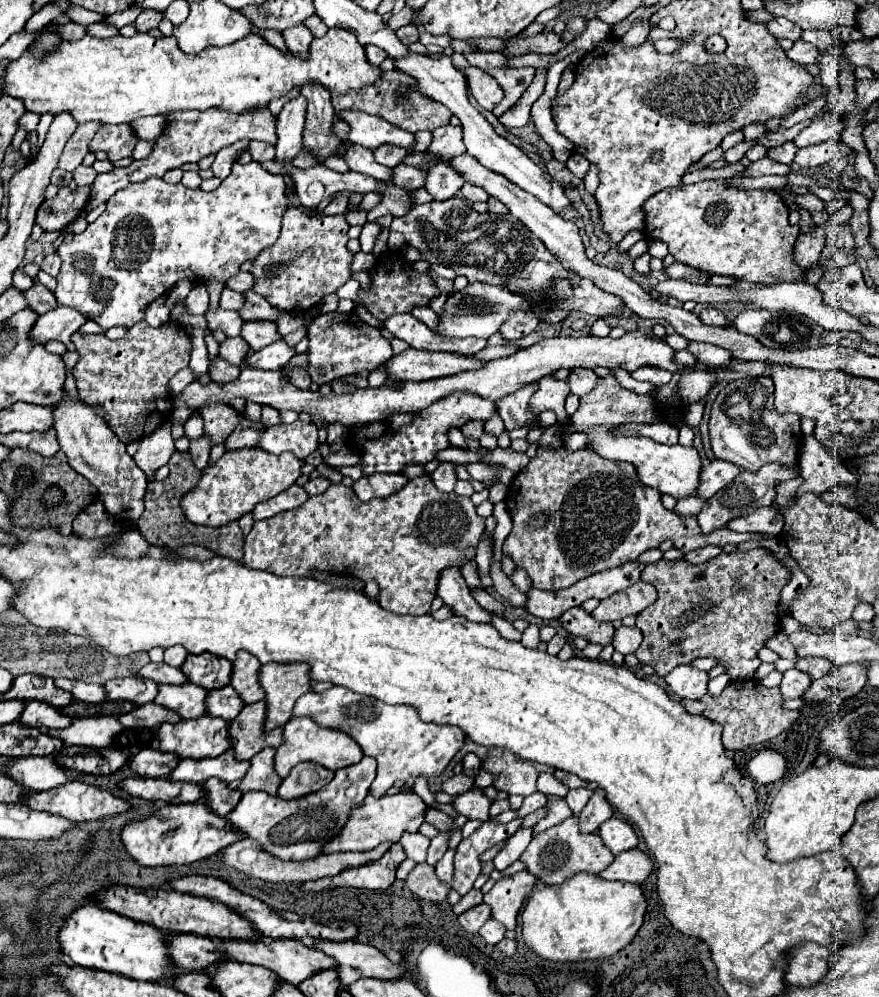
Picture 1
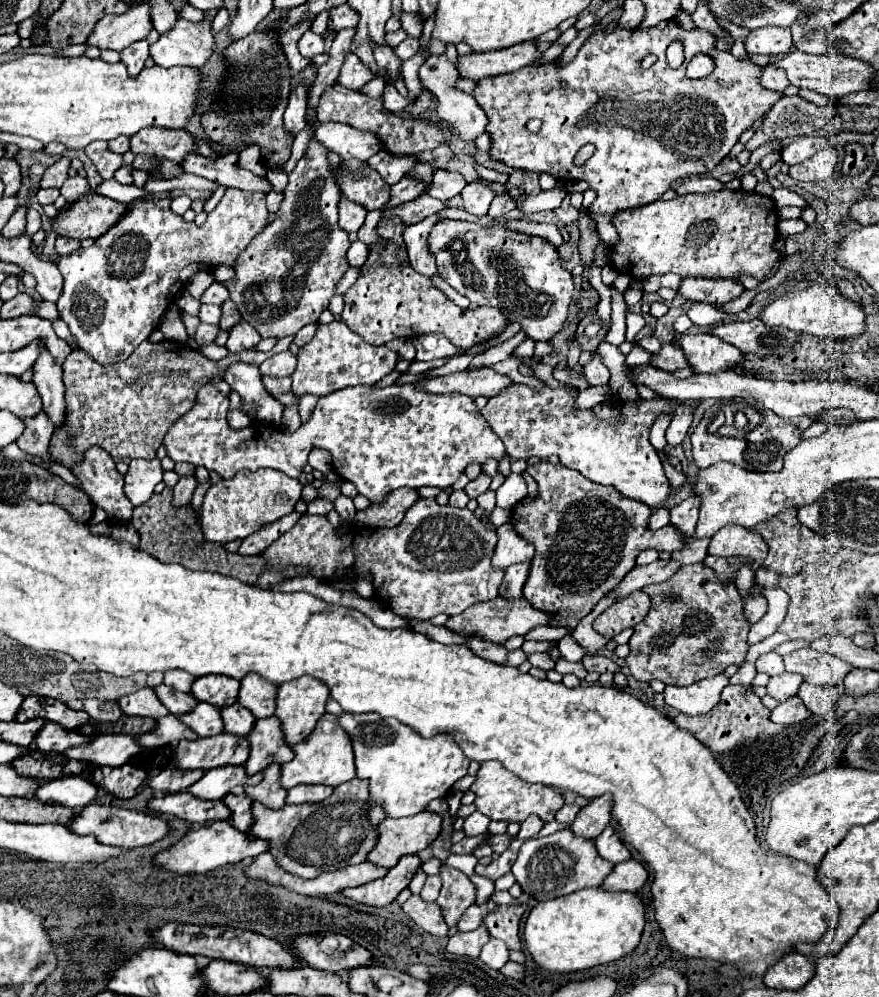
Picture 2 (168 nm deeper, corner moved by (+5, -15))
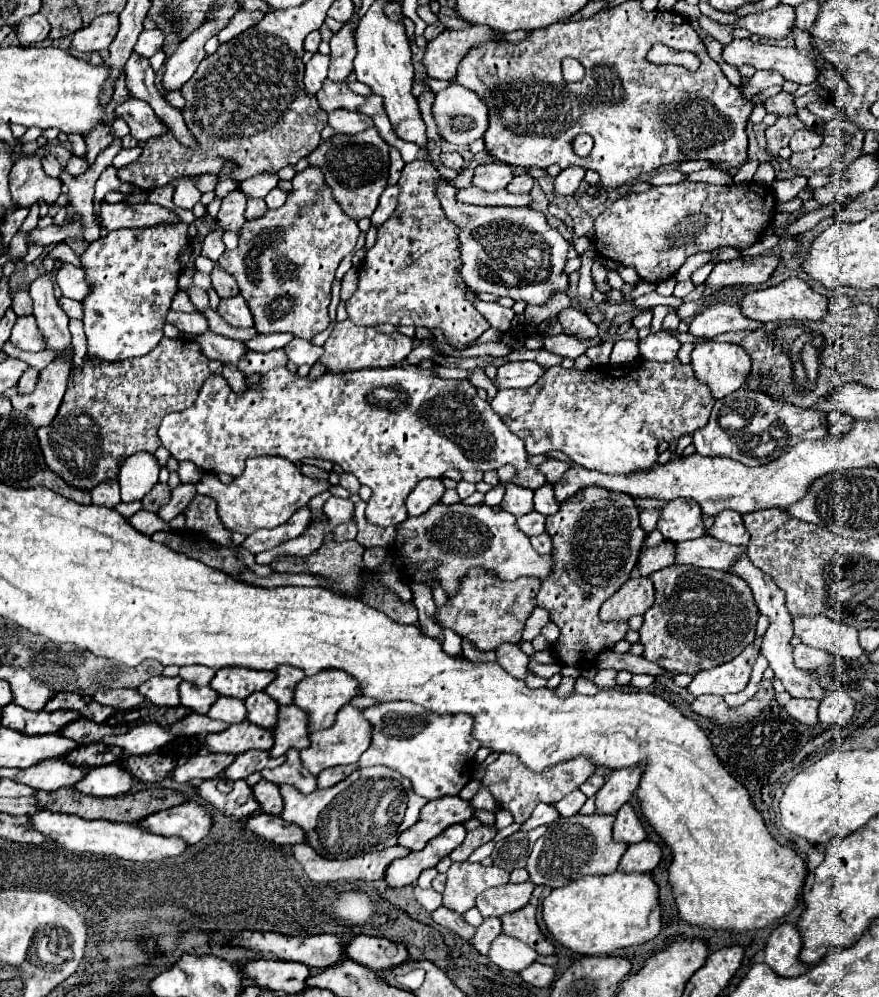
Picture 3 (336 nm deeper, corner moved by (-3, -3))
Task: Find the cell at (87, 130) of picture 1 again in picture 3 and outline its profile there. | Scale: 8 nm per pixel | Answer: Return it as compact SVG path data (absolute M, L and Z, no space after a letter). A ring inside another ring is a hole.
M46 156L46 158L42 160L42 166L44 166L44 172L46 172L48 176L52 176L52 178L58 178L60 172L64 170L54 156Z

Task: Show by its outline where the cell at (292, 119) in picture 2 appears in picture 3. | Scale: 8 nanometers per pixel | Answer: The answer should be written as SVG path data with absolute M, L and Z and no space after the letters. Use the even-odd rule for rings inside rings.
M316 52L312 56L312 60L306 64L304 86L306 86L308 96L316 96L316 92L320 90L324 78L328 76L328 62L330 62L330 56L324 56L324 54Z

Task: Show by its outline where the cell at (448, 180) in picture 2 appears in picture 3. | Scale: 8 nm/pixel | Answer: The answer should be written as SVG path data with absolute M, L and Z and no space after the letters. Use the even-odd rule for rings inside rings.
M442 152L440 158L442 158L442 162L444 162L446 168L458 170L458 172L464 168L464 160L462 160L462 156L458 152Z

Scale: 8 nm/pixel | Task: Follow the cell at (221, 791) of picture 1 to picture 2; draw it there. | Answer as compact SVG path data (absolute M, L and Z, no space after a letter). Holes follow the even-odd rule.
M228 794L228 796L224 796L224 802L232 810L230 824L234 828L242 830L242 832L248 832L250 830L250 824L254 822L252 820L252 800L246 794L242 794L242 796Z

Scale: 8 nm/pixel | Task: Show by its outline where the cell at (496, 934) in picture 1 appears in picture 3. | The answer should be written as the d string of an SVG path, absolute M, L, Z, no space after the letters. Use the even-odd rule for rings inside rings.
M500 934L492 944L490 944L490 952L488 952L490 960L510 972L522 972L522 968L530 966L536 960L536 952L522 944L518 938L512 938L508 934Z

